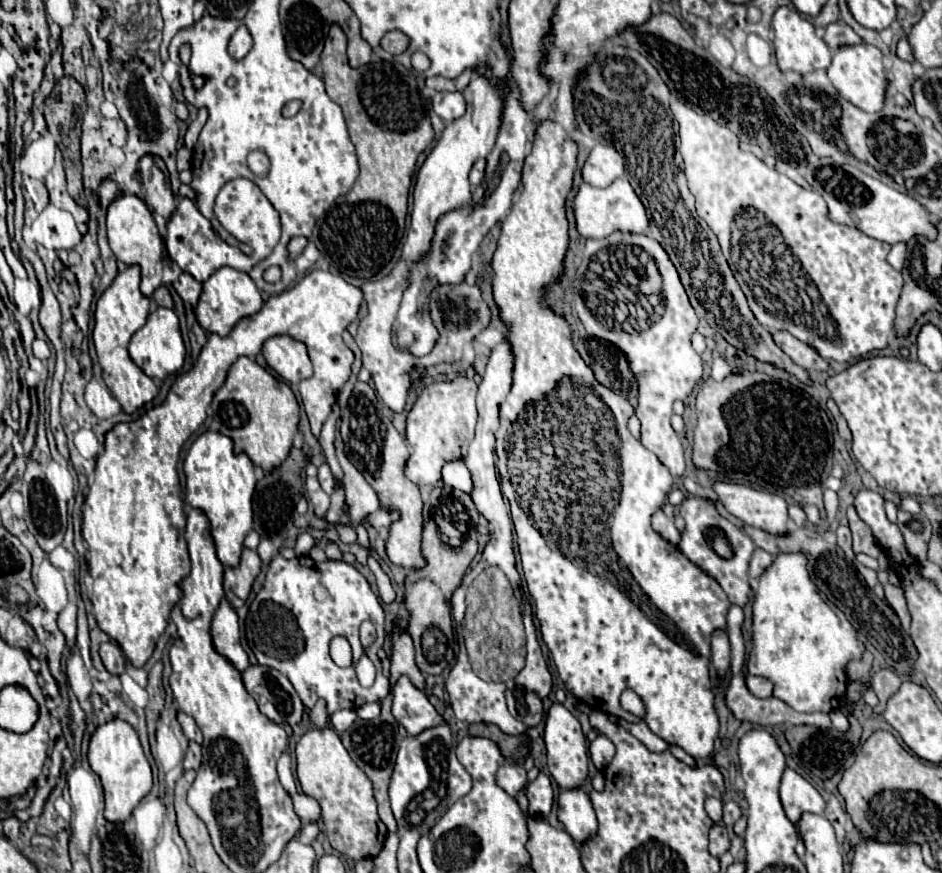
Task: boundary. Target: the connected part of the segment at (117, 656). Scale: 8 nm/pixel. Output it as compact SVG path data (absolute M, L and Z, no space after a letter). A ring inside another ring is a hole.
M103 643L103 647L99 649L101 653L101 661L105 665L105 669L113 675L121 675L125 671L125 659L123 659L123 653L121 649L115 645L115 643Z

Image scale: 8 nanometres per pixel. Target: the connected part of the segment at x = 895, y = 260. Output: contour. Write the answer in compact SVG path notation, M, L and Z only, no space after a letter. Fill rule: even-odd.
M895 243L887 255L887 261L891 267L895 267L897 271L903 269L903 263L905 263L905 243Z

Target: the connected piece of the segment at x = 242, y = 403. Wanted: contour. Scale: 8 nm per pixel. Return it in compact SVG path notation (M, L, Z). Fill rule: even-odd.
M239 357L213 397L211 419L213 425L219 425L217 431L233 441L235 455L245 453L255 467L271 473L291 451L291 441L299 425L299 403L289 385L267 373L253 359Z

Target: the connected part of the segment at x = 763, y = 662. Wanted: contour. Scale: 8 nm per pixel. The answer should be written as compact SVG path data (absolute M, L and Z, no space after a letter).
M781 553L773 559L773 565L759 577L759 589L753 601L753 649L749 653L747 671L773 681L773 695L785 701L791 709L801 713L833 711L843 705L847 675L845 665L851 659L861 659L865 647L857 639L857 631L847 617L831 603L827 603L807 573L807 561L803 553Z

